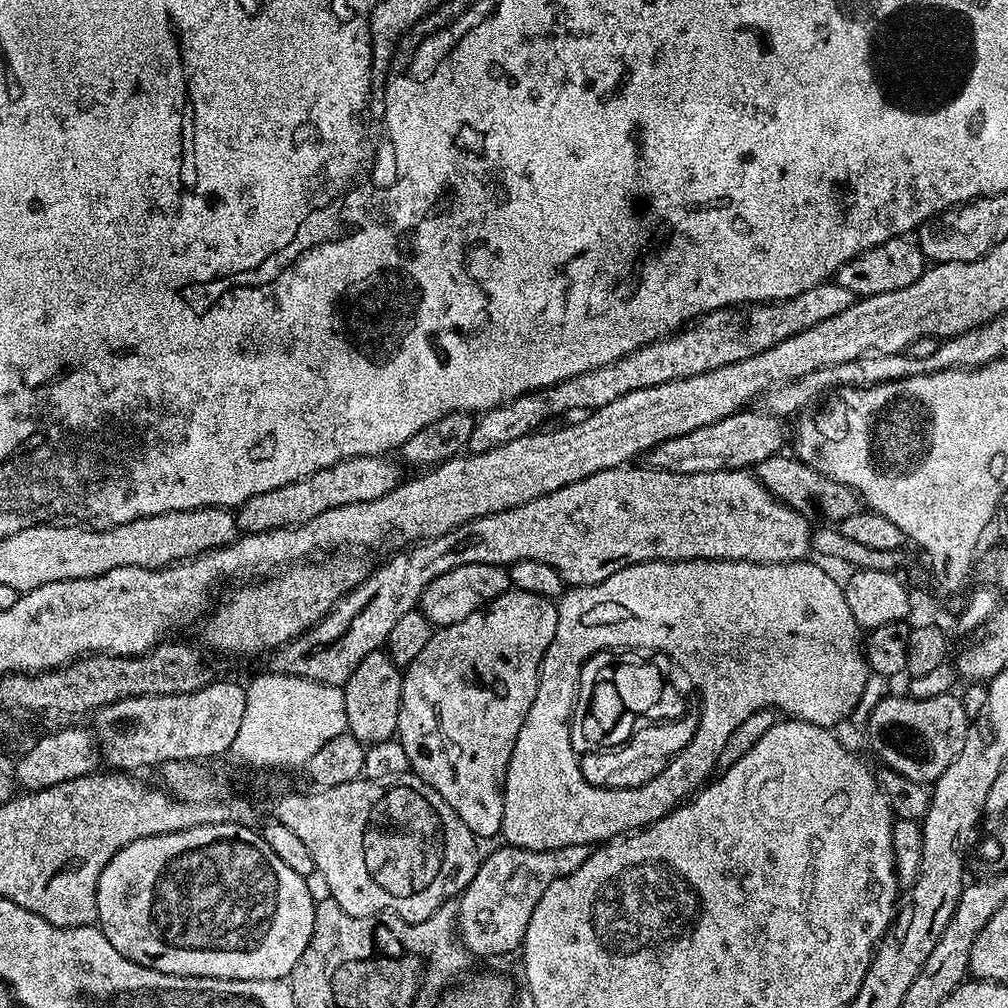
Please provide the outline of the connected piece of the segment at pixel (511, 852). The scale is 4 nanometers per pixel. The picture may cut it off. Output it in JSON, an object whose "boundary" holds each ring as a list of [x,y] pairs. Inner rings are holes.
{"boundary":[[[586,844],[562,846],[558,850],[526,850],[503,846],[480,861],[480,869],[464,887],[456,904],[456,930],[469,953],[476,956],[504,956],[524,943],[530,914],[546,886],[560,876],[570,874],[590,858],[592,848]]]}

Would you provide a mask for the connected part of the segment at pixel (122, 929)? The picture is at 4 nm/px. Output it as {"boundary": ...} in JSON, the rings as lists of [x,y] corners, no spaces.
{"boundary":[[[244,822],[230,824],[199,824],[193,828],[183,828],[181,832],[167,832],[161,836],[147,836],[130,842],[110,862],[98,878],[96,891],[96,918],[98,927],[104,936],[130,962],[158,970],[171,976],[205,976],[219,980],[282,980],[291,977],[302,950],[310,942],[314,930],[314,914],[317,901],[310,898],[310,890],[304,877],[294,874],[290,866],[285,866],[270,846],[266,846],[263,835]]]}

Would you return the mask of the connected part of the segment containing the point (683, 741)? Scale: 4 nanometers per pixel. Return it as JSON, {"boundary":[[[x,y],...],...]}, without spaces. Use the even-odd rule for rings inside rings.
{"boundary":[[[680,718],[671,732],[661,732],[658,727],[645,726],[633,731],[632,736],[616,748],[616,756],[595,756],[593,752],[579,757],[582,778],[599,788],[637,788],[645,784],[651,776],[657,776],[676,753],[681,752],[690,742],[695,725],[686,718]],[[641,731],[641,732],[640,732]],[[652,764],[652,768],[648,768]]]}

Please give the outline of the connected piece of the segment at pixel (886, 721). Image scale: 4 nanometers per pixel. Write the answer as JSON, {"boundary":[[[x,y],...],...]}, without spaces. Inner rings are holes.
{"boundary":[[[945,694],[934,698],[913,700],[907,695],[888,696],[872,708],[868,716],[868,744],[876,751],[879,762],[885,768],[892,768],[898,774],[910,778],[919,784],[931,785],[962,754],[970,727],[970,717],[964,709],[963,699],[956,694]]]}

